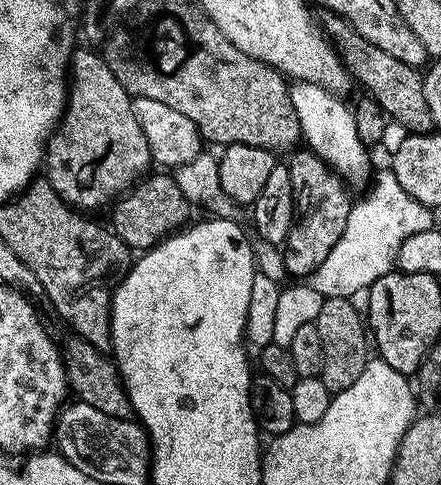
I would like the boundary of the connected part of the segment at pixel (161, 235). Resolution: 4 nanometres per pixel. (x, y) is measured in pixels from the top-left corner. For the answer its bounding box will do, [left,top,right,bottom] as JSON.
[111,171,191,251]

